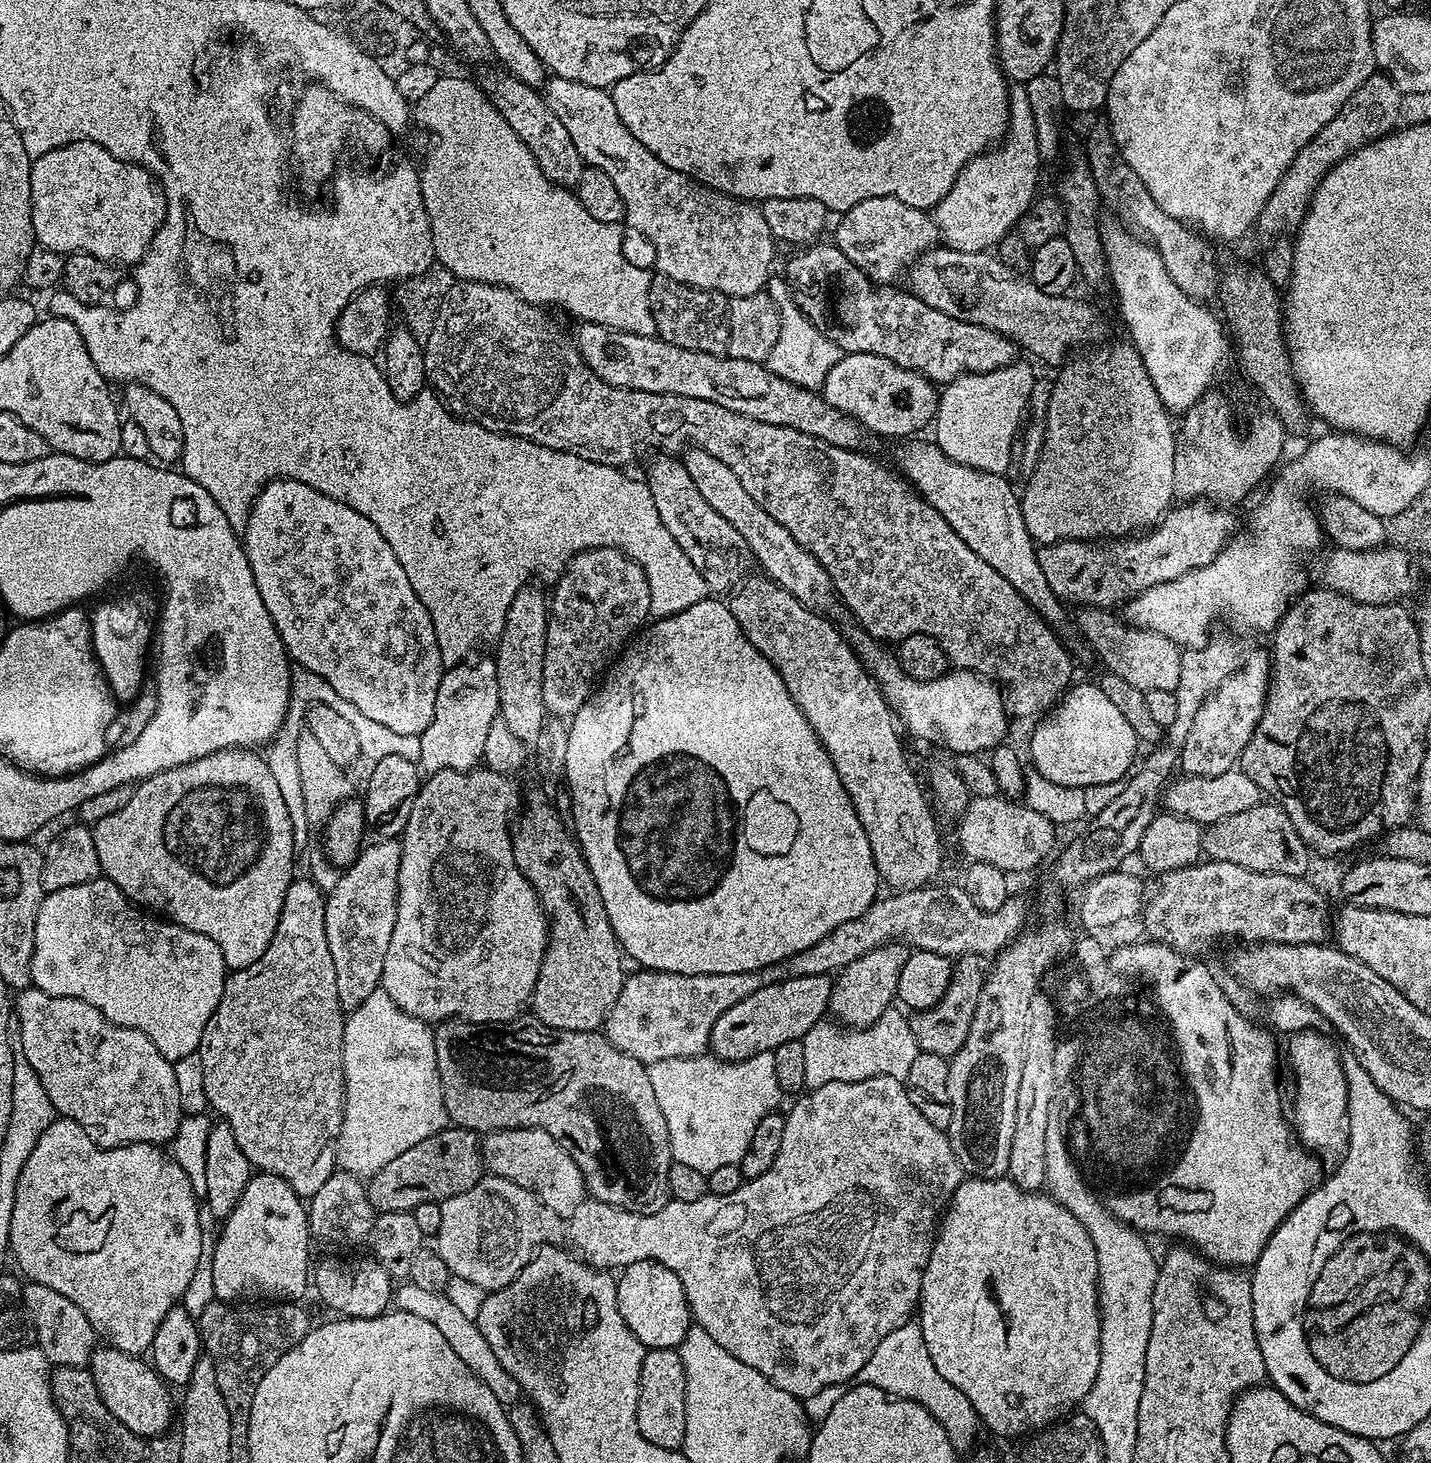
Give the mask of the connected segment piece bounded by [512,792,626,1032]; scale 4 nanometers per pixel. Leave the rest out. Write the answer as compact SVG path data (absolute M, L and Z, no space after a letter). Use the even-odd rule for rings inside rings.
M532 792L526 796L523 808L519 813L520 821L517 824L515 821L512 832L514 862L530 882L540 905L544 907L544 915L548 917L548 945L542 958L538 982L532 991L530 1008L531 1011L536 1011L535 1019L548 1028L594 1032L603 1025L608 1011L614 1006L624 985L626 971L624 972L623 966L620 965L622 949L606 918L602 894L598 894L594 874L590 874L588 863L584 861L584 853L580 851L573 833L564 829L559 814L538 793Z

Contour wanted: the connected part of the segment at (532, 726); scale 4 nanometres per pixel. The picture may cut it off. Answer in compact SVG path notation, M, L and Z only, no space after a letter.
M525 586L518 590L510 610L506 614L504 629L500 639L494 645L496 677L498 678L498 702L500 703L499 719L506 722L506 727L524 744L535 746L546 723L546 713L542 702L542 666L546 654L546 634L550 615L550 600L540 588Z

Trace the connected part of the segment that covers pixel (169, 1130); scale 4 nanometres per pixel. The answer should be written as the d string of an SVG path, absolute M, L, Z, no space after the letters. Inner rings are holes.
M35 986L15 993L14 1016L18 1028L20 1024L19 1049L38 1074L52 1107L63 1119L78 1122L99 1148L130 1144L164 1146L176 1137L182 1113L173 1061L167 1060L146 1034L111 1024L97 1008L78 998L51 996Z

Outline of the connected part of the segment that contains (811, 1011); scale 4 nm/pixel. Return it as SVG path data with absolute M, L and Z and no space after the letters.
M831 975L826 976L790 976L779 980L776 984L767 984L754 990L754 994L742 998L742 1002L734 1002L720 1018L714 1022L714 1030L708 1043L711 1055L718 1060L749 1060L754 1054L775 1052L778 1046L795 1040L803 1041L804 1035L816 1024L825 1019L832 1003Z

